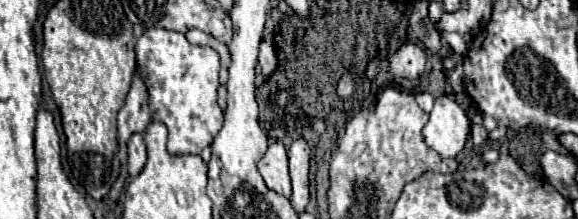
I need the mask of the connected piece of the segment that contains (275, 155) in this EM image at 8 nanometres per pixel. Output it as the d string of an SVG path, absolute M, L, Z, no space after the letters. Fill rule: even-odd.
M281 142L269 146L265 156L257 162L257 170L263 176L269 190L291 198L291 180L287 172L287 152Z

